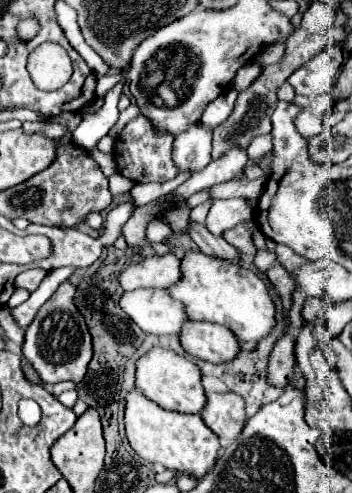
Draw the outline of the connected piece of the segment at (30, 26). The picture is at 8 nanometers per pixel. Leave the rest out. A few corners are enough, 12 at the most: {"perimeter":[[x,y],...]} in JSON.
{"perimeter":[[36,18],[22,20],[16,30],[20,40],[32,40],[40,32]]}

